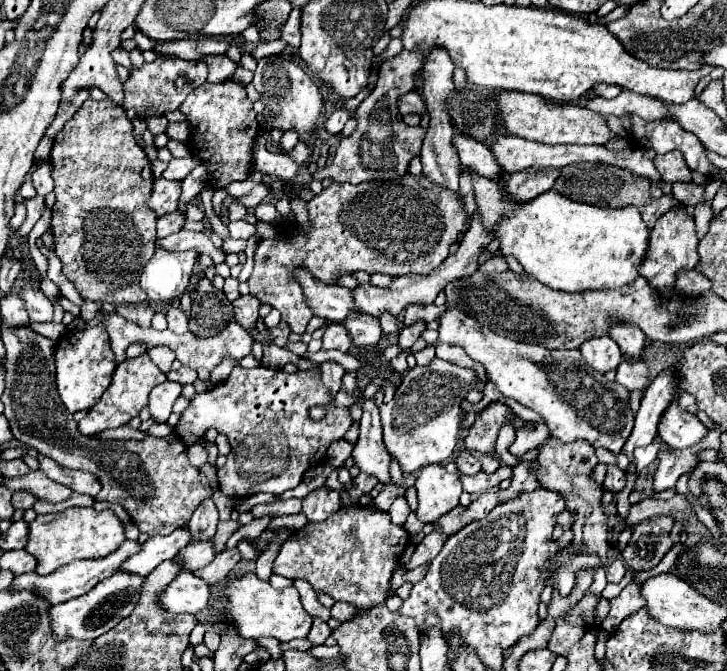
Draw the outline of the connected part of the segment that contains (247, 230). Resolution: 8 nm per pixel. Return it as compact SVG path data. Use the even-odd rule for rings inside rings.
M233 221L227 227L229 227L229 235L233 239L249 239L251 235L255 235L255 225L247 223L247 221Z

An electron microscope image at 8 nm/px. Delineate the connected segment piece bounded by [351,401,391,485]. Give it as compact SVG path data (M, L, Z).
M375 401L363 403L363 417L359 425L361 425L361 433L351 453L355 457L355 465L363 473L377 477L381 485L389 485L391 483L391 475L389 475L391 457L387 449L383 447L381 419L379 419L379 409Z

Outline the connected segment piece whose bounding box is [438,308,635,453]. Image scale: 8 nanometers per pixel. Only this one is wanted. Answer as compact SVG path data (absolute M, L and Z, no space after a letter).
M447 308L439 318L438 342L459 345L465 353L487 369L489 381L521 405L537 411L551 435L563 443L583 439L591 447L619 453L633 429L633 411L627 389L617 381L607 381L603 373L587 365L579 349L551 351L531 343L519 343L485 331L475 319L457 308Z

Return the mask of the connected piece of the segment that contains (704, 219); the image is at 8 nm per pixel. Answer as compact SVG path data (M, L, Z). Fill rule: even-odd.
M699 203L695 207L695 231L699 239L707 235L709 223L711 223L711 203Z

